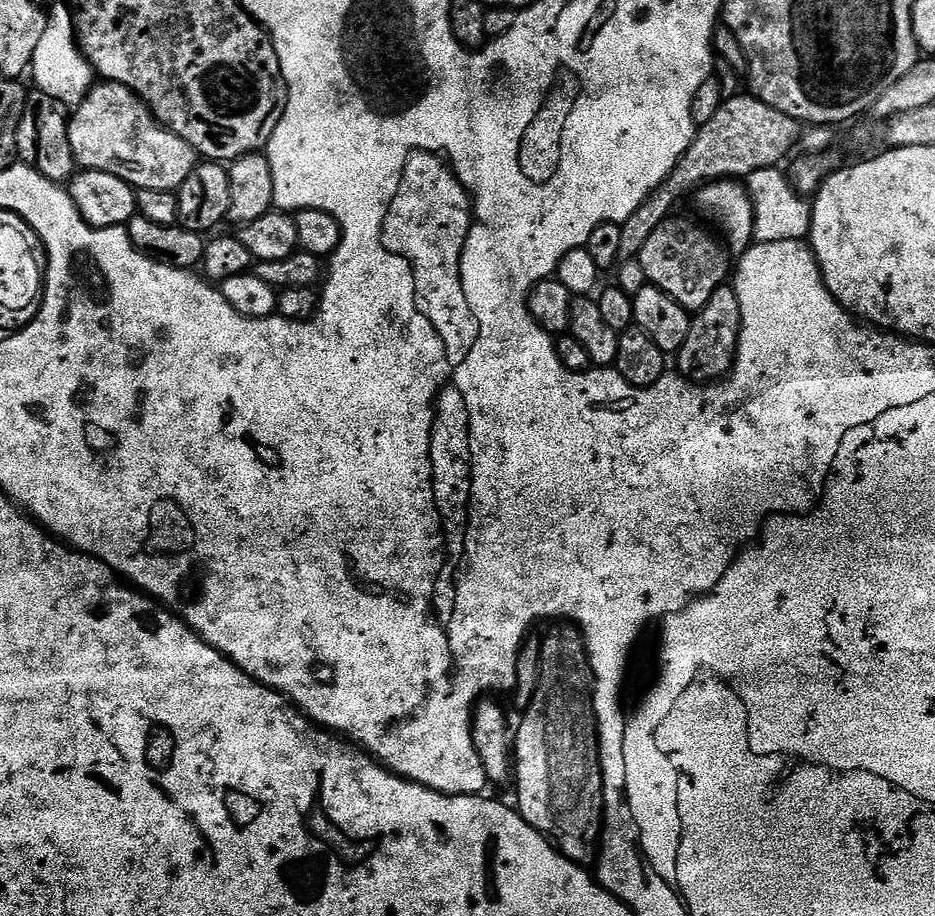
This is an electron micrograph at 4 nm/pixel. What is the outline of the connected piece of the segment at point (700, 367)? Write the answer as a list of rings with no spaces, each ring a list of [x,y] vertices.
[[[724,283],[714,294],[710,302],[702,306],[700,312],[692,316],[690,334],[682,342],[675,357],[679,375],[689,382],[715,382],[728,375],[736,363],[736,347],[740,341],[740,307],[738,294],[731,283]]]

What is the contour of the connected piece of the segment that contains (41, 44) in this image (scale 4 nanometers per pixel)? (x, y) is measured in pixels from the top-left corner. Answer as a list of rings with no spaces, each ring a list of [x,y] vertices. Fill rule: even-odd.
[[[60,2],[50,8],[46,31],[38,41],[38,50],[34,50],[30,76],[36,79],[35,87],[39,91],[69,108],[80,105],[88,95],[88,91],[94,87],[94,73],[90,62],[80,50],[74,21],[67,3]]]

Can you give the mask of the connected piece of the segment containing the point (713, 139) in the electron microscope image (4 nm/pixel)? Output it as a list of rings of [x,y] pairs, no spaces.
[[[754,94],[727,97],[714,118],[697,127],[696,137],[692,139],[686,154],[680,156],[675,170],[620,225],[620,260],[635,260],[639,257],[642,246],[646,246],[646,238],[650,238],[650,234],[654,234],[654,230],[658,230],[658,226],[662,226],[662,222],[673,215],[672,207],[683,196],[691,197],[697,188],[714,180],[747,178],[755,171],[783,165],[783,160],[787,161],[793,155],[792,147],[795,144],[797,147],[801,140],[802,125],[799,120],[790,118],[790,114],[774,110]]]

